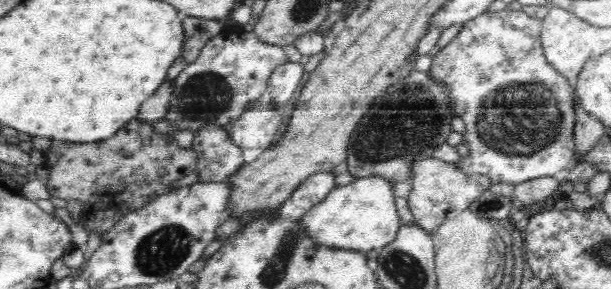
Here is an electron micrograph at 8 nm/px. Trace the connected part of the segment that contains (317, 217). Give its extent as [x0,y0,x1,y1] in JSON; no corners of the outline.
[303,174,402,252]

